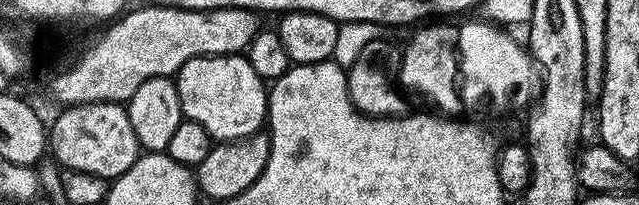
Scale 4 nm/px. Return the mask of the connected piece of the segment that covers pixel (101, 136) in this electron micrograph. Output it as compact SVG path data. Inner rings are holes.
M74 104L61 110L54 122L53 128L47 132L47 148L52 159L62 169L83 171L87 174L104 178L122 176L136 162L139 155L135 130L131 130L131 118L127 118L125 104Z

